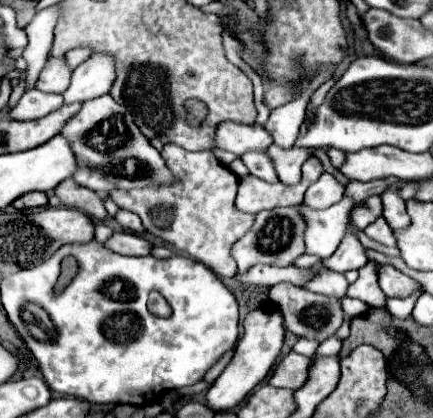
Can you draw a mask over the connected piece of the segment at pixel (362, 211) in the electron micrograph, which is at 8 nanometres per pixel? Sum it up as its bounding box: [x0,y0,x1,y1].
[350,195,382,229]

